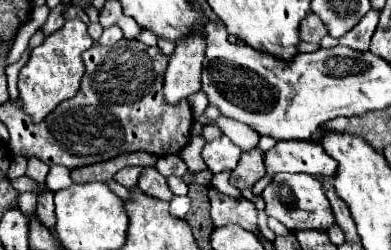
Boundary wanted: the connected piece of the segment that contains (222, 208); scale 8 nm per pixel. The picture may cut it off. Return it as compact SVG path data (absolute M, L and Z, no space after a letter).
M214 186L208 190L208 198L212 204L212 222L214 226L226 226L226 224L238 224L254 234L258 234L256 214L258 210L250 200L244 200L242 196L230 198L226 194L220 194Z

